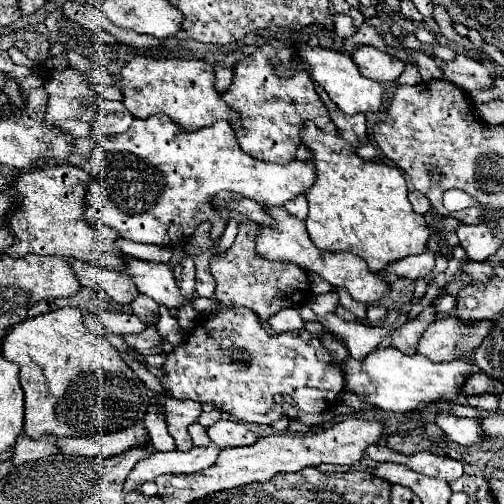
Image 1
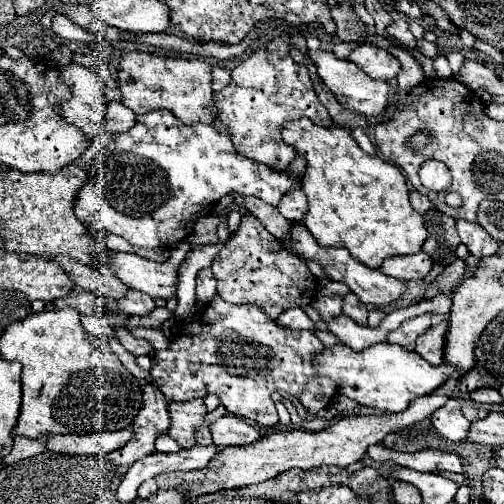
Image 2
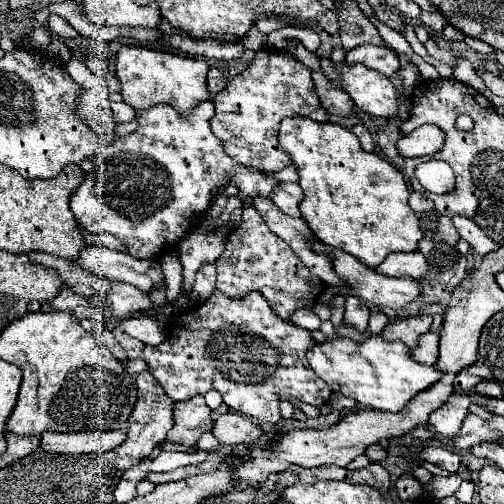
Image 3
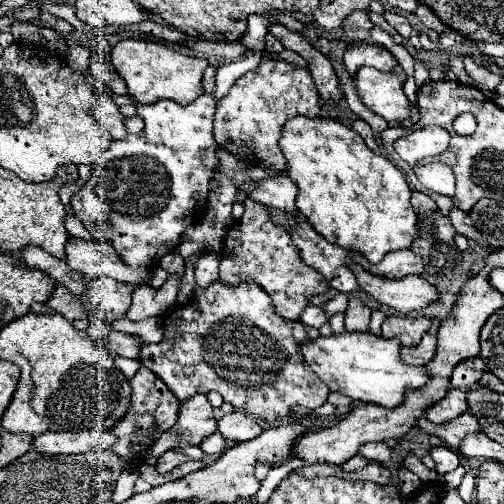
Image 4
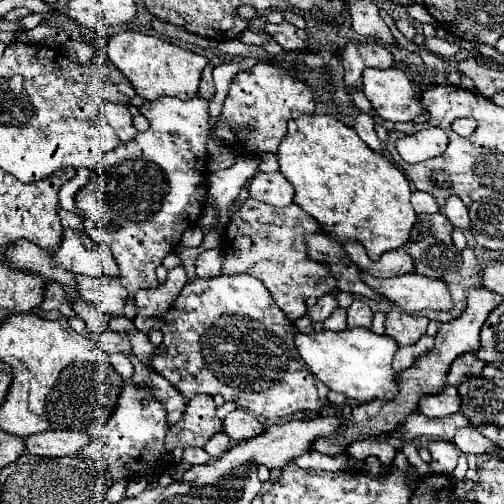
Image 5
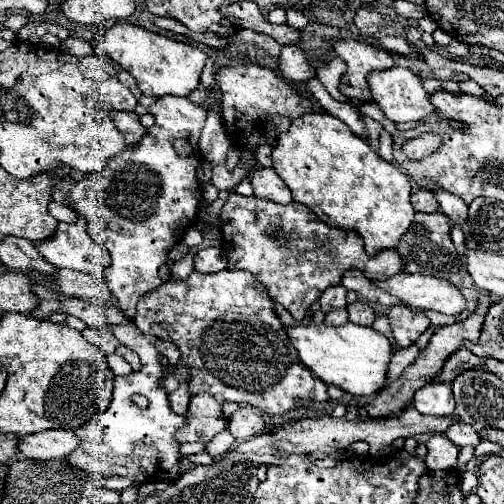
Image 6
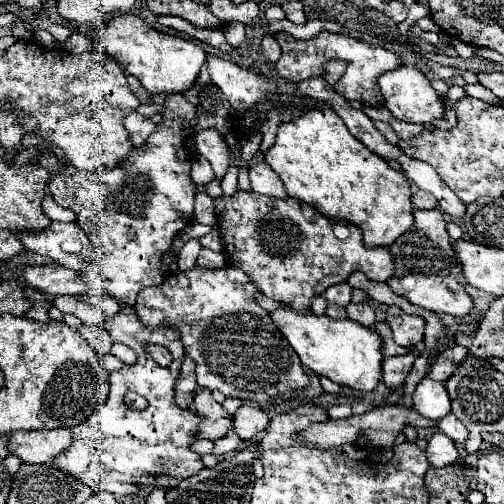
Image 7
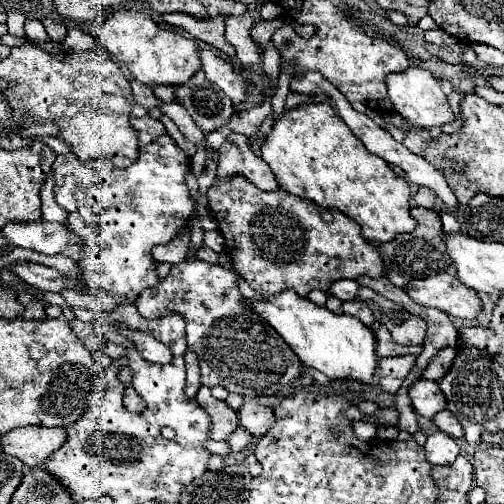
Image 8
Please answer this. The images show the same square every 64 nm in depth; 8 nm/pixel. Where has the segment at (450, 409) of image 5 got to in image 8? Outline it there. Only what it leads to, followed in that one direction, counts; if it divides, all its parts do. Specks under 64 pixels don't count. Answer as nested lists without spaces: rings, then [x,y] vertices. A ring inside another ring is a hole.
[[[418,380],[410,388],[410,398],[414,404],[414,410],[424,418],[434,418],[438,412],[446,410],[446,398],[438,386],[438,382],[432,380]]]

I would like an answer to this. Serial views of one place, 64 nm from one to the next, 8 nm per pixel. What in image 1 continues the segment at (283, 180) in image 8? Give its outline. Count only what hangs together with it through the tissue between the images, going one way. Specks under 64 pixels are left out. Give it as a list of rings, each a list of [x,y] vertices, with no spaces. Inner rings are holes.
[[[304,124],[302,142],[310,148],[312,162],[318,168],[316,186],[306,192],[310,204],[306,228],[320,250],[352,252],[368,264],[370,272],[380,272],[400,258],[426,250],[430,236],[426,220],[412,210],[406,198],[406,180],[398,168],[364,162],[356,156],[352,144],[320,132],[316,124]]]

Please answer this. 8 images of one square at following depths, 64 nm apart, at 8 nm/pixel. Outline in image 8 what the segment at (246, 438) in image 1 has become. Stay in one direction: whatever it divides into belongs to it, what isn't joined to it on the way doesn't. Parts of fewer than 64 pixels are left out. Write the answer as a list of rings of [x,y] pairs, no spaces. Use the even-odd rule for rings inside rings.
[[[246,400],[240,410],[240,426],[244,430],[248,430],[252,436],[264,436],[264,432],[268,432],[268,428],[272,428],[272,422],[276,422],[276,416],[270,408],[258,404],[256,400]]]

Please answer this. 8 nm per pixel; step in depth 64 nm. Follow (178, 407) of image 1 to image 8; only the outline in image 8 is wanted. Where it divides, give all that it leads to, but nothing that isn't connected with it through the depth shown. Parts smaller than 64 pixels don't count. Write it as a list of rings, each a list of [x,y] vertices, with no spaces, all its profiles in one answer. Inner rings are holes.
[[[202,386],[196,394],[196,402],[198,406],[202,406],[208,416],[210,416],[210,438],[212,440],[228,440],[230,432],[234,432],[238,428],[238,412],[230,410],[226,406],[226,402],[222,400],[216,400],[212,394],[210,394],[210,388]]]

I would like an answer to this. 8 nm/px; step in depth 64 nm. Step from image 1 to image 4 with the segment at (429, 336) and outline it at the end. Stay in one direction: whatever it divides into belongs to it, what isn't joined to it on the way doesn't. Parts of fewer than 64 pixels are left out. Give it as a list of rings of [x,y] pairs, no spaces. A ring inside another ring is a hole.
[[[424,334],[422,342],[414,348],[402,348],[402,360],[412,366],[428,364],[434,354],[436,354],[436,336],[434,334]]]

